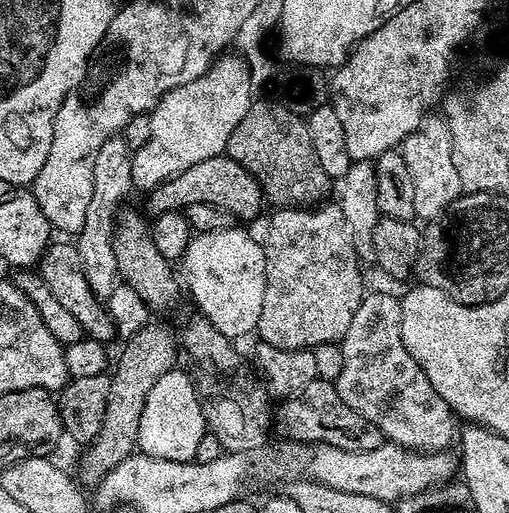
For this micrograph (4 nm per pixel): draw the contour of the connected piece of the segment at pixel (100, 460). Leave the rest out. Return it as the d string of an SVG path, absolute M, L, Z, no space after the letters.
M149 323L142 331L123 342L124 350L116 361L116 370L111 370L110 395L106 395L106 416L102 419L102 431L87 446L80 457L81 486L95 487L122 459L131 457L138 449L138 423L142 419L142 407L146 407L146 395L162 375L177 368L178 337L164 325Z

